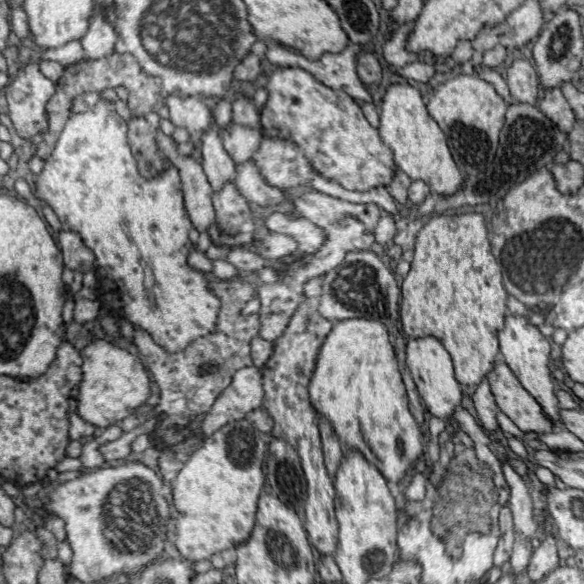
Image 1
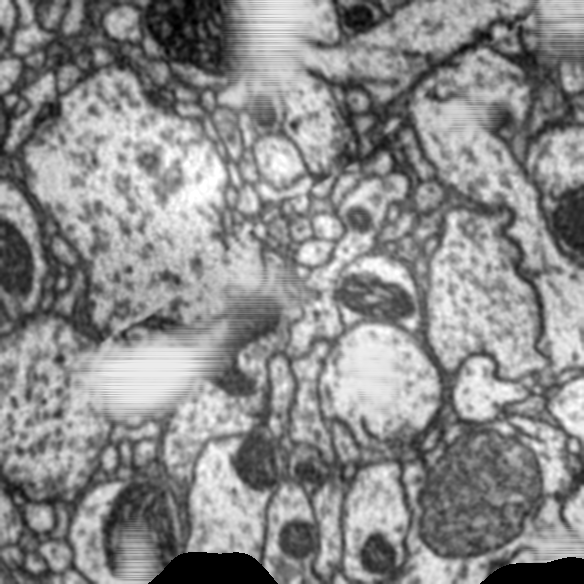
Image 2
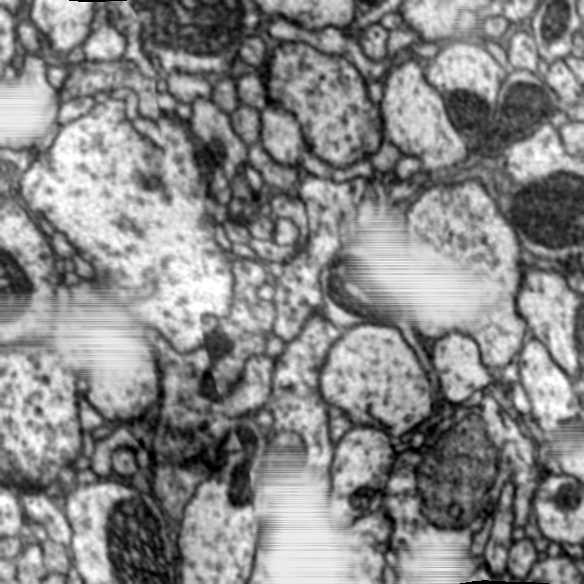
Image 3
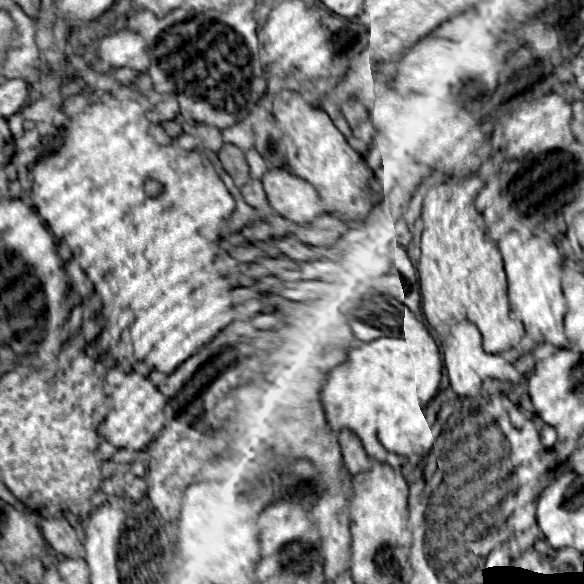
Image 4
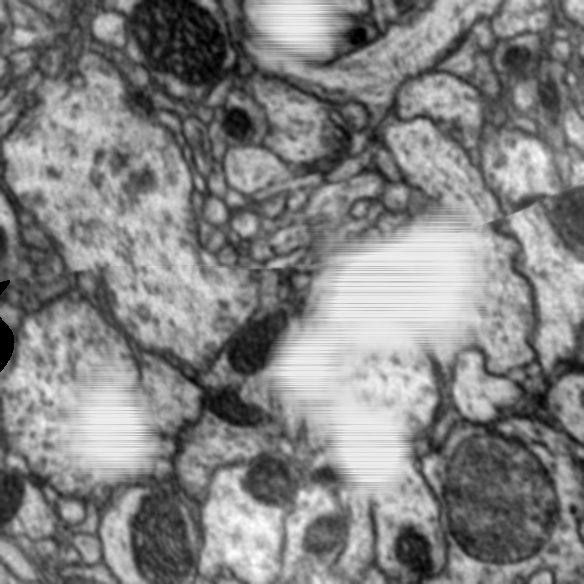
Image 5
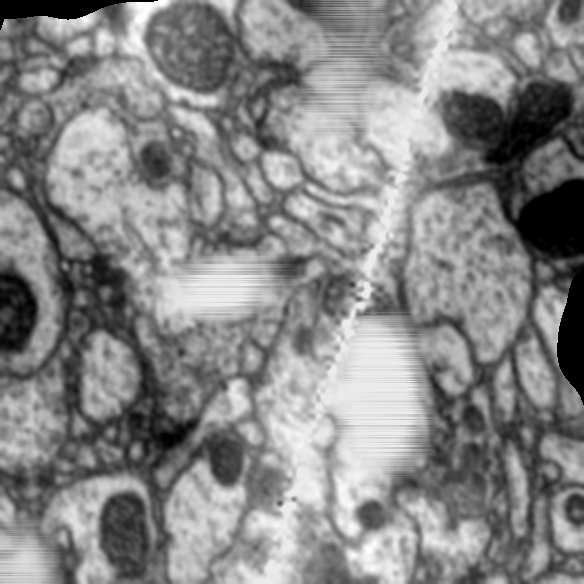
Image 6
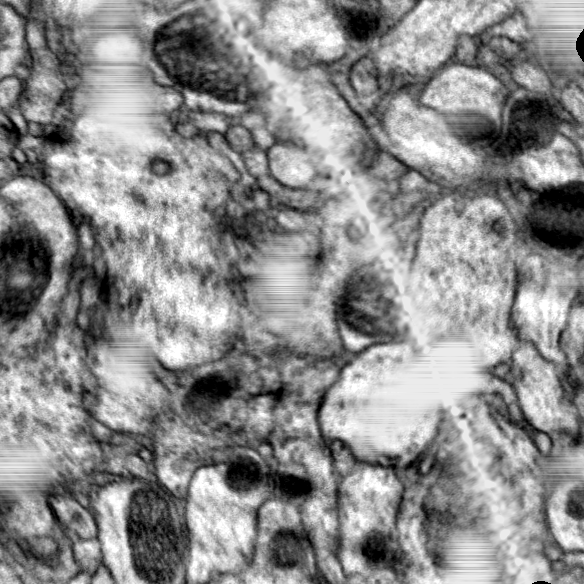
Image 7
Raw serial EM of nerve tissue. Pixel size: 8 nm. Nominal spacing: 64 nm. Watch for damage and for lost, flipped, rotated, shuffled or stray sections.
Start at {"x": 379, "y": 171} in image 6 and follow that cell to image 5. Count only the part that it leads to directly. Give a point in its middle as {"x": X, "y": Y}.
{"x": 304, "y": 136}

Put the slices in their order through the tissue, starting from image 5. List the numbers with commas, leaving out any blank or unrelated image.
5, 2, 4, 7, 3, 1, 6

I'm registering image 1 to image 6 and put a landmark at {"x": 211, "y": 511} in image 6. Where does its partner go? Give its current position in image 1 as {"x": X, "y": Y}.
{"x": 224, "y": 487}

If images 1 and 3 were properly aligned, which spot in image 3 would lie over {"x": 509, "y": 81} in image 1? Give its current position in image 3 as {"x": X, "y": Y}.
{"x": 507, "y": 48}

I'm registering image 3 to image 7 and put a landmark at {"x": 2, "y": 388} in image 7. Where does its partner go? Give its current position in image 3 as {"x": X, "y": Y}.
{"x": 0, "y": 370}

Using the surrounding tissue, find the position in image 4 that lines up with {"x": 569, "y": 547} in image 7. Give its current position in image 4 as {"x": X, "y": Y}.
{"x": 557, "y": 542}

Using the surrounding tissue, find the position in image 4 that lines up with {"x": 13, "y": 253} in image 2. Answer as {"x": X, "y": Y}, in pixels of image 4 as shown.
{"x": 30, "y": 285}

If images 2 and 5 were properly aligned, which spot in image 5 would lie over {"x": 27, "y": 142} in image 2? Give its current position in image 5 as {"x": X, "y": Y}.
{"x": 7, "y": 137}

